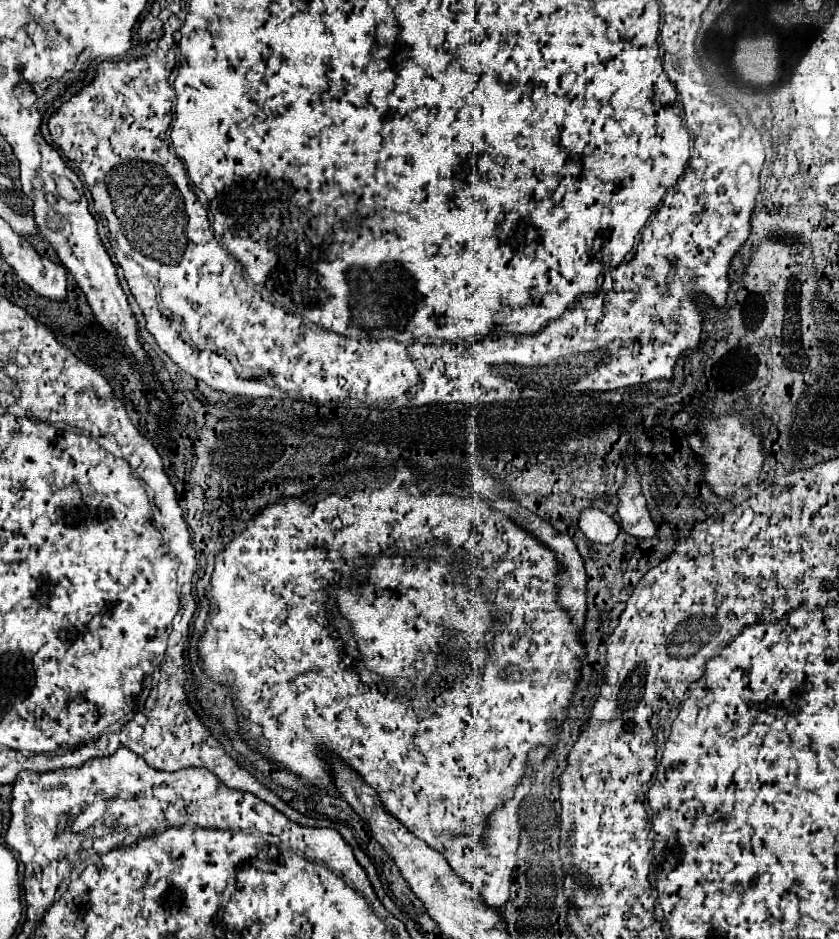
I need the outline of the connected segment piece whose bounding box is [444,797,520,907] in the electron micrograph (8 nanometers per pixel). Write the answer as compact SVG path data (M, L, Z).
M520 797L508 801L504 809L498 809L488 817L488 833L486 841L488 847L482 847L478 841L460 837L460 839L448 839L446 841L446 853L450 867L470 885L476 885L480 889L480 895L490 907L502 907L508 901L508 889L510 889L510 875L516 865L516 849L520 839L520 823L518 823L518 809L520 809Z

